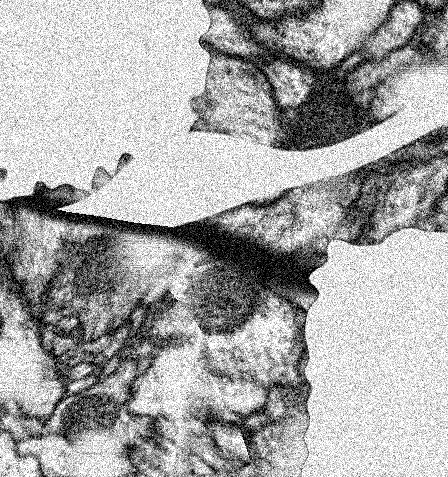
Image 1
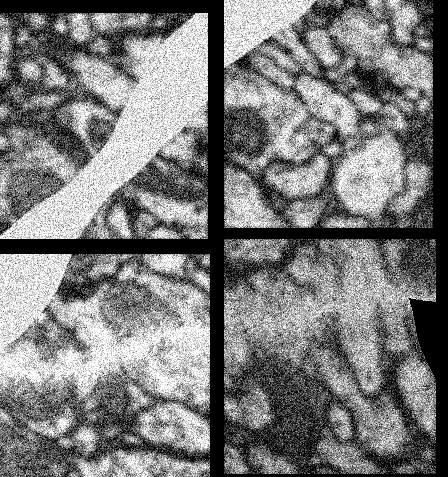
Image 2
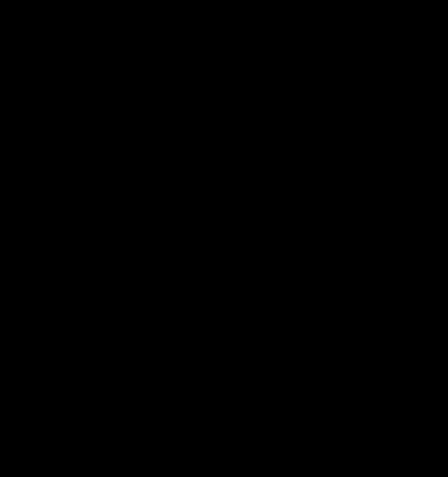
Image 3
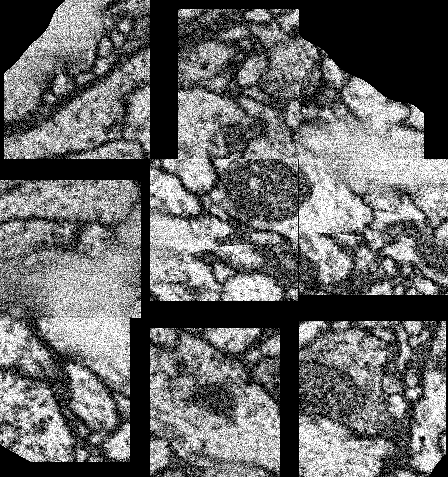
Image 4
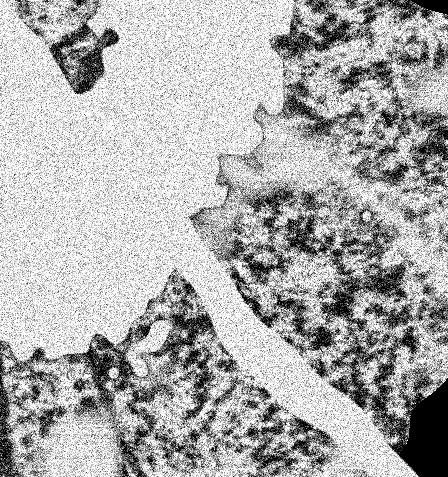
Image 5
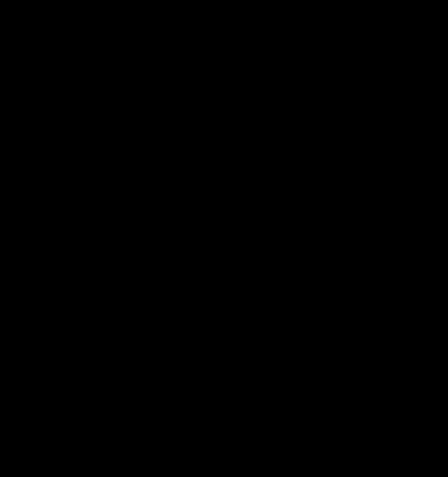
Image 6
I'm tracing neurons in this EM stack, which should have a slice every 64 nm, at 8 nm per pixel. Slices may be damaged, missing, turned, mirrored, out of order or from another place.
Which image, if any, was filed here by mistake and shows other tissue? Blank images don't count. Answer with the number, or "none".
5

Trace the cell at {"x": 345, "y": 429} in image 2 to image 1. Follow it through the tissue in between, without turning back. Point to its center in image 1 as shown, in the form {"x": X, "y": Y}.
{"x": 384, "y": 104}

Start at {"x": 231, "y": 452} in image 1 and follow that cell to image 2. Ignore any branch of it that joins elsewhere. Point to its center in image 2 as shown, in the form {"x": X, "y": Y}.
{"x": 327, "y": 105}

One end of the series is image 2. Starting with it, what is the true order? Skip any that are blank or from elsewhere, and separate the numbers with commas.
2, 4, 1

